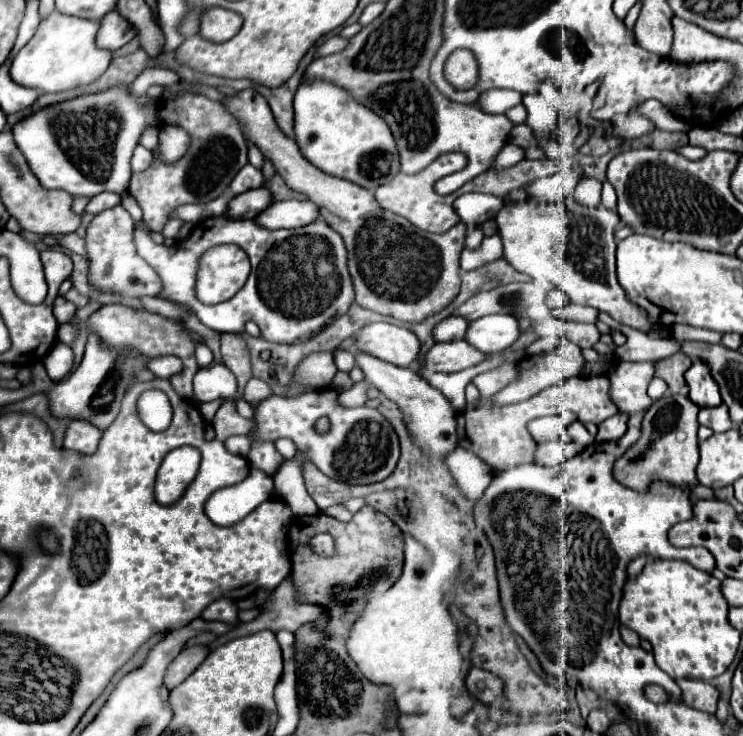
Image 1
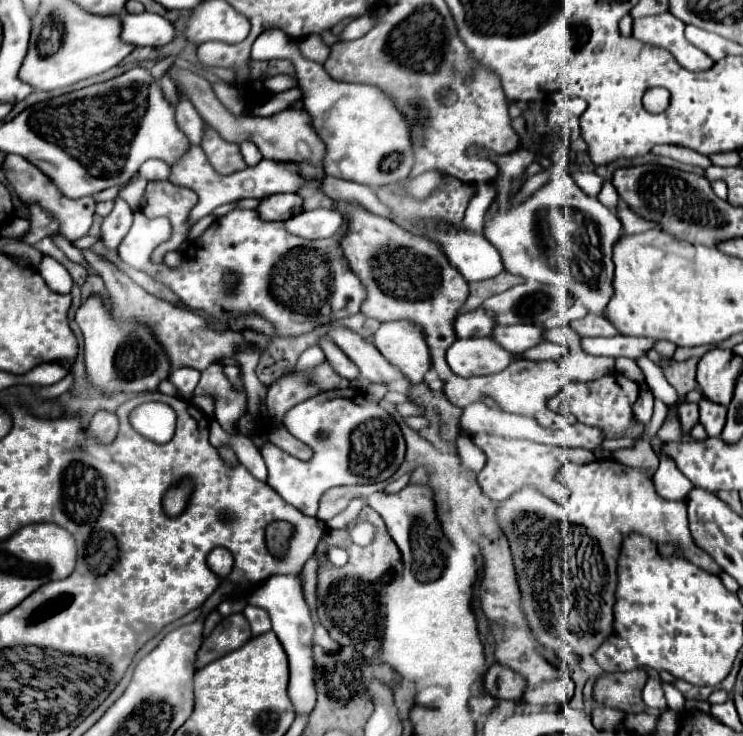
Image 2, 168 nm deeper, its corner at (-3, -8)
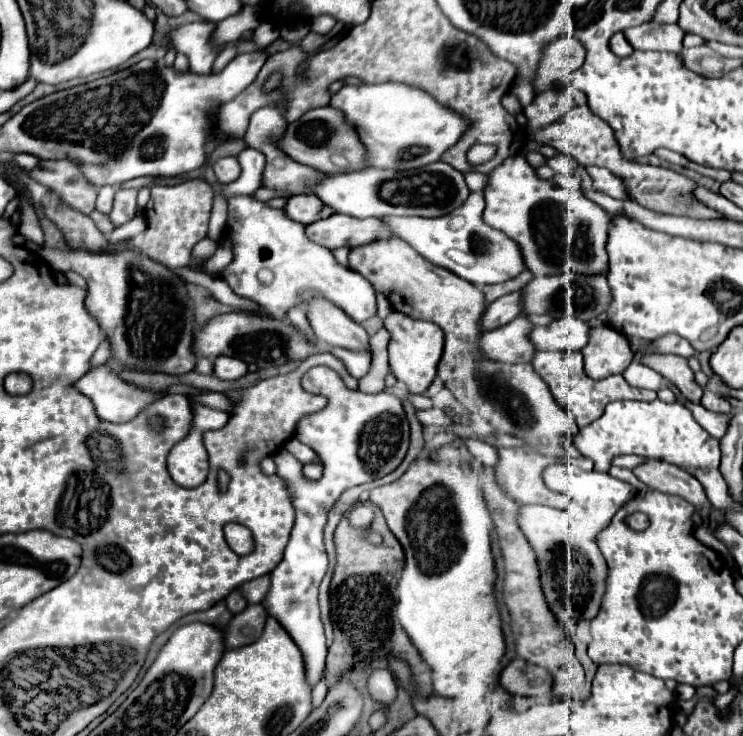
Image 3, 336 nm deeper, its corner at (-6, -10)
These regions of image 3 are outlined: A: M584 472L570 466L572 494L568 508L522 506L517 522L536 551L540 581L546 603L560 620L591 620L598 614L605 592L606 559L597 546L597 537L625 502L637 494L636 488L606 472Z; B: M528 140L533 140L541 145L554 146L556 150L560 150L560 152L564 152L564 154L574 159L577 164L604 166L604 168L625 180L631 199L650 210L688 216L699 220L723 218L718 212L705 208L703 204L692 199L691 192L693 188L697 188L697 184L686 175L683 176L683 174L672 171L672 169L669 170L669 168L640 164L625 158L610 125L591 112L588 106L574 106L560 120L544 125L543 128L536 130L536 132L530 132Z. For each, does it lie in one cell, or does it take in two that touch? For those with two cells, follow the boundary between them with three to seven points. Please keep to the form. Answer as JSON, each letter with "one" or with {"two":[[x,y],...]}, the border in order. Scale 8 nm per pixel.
{"A":"one","B":"one"}

